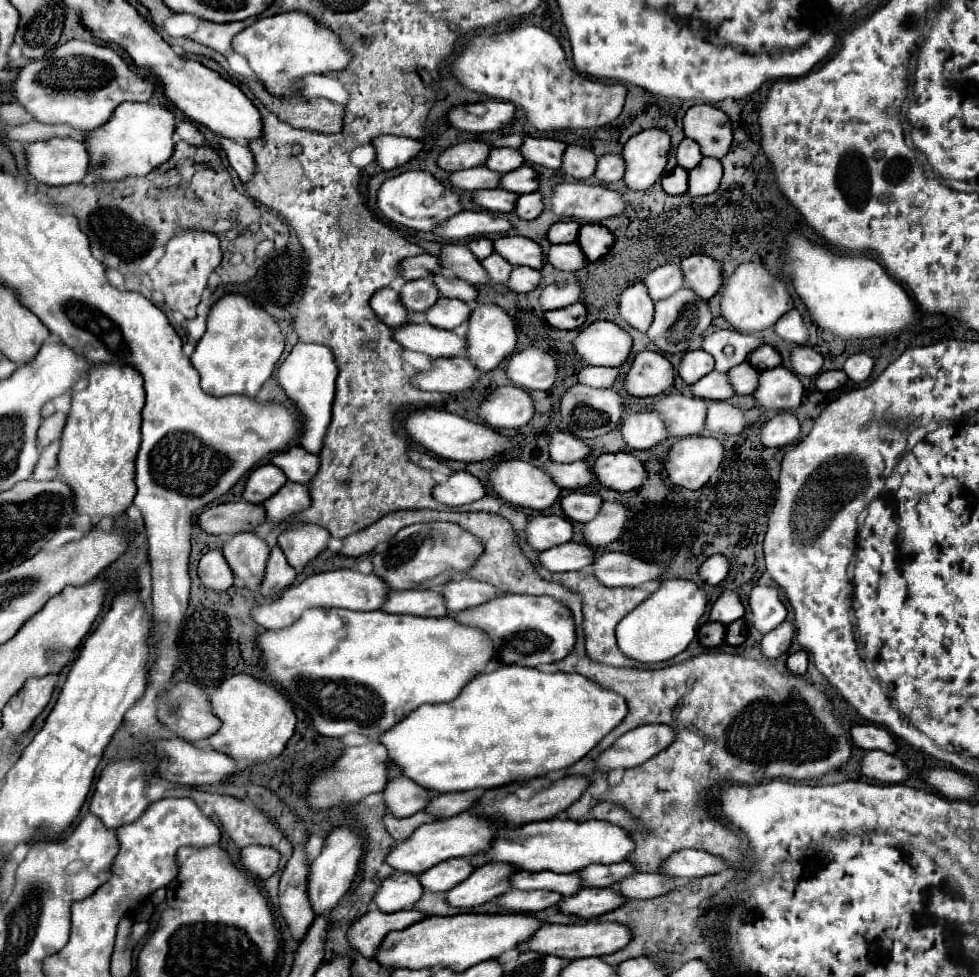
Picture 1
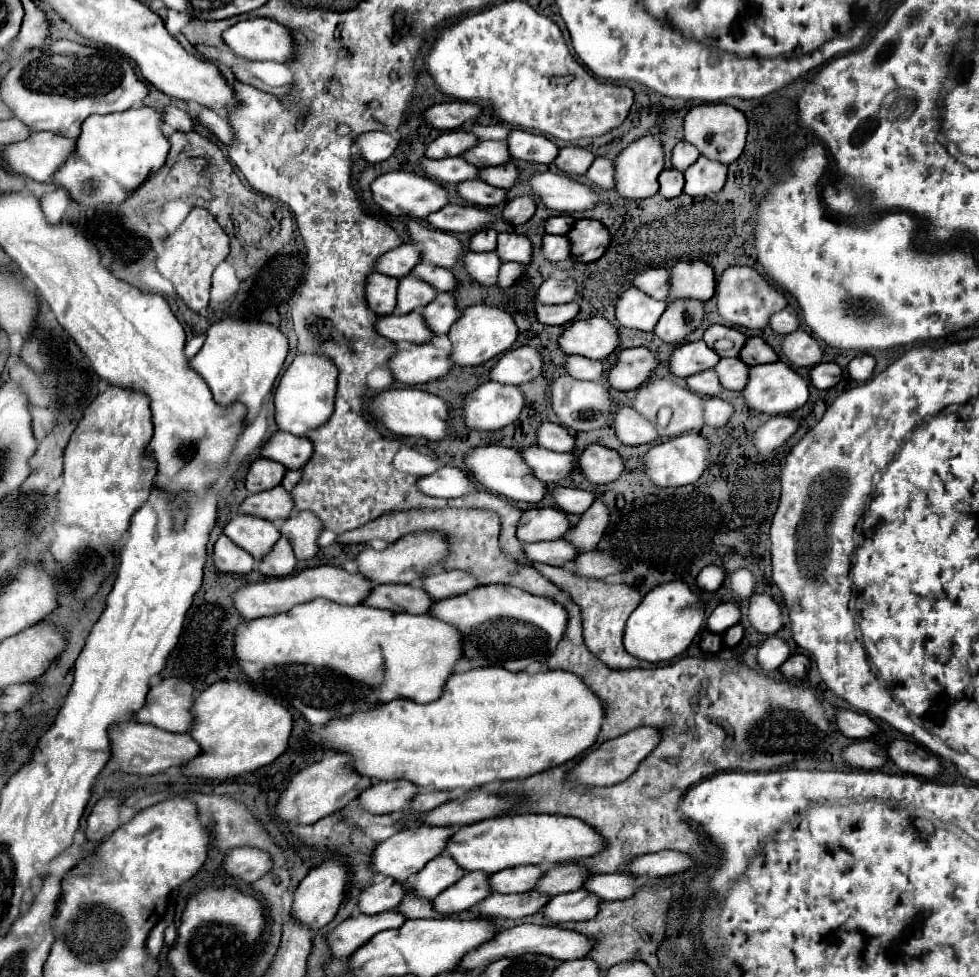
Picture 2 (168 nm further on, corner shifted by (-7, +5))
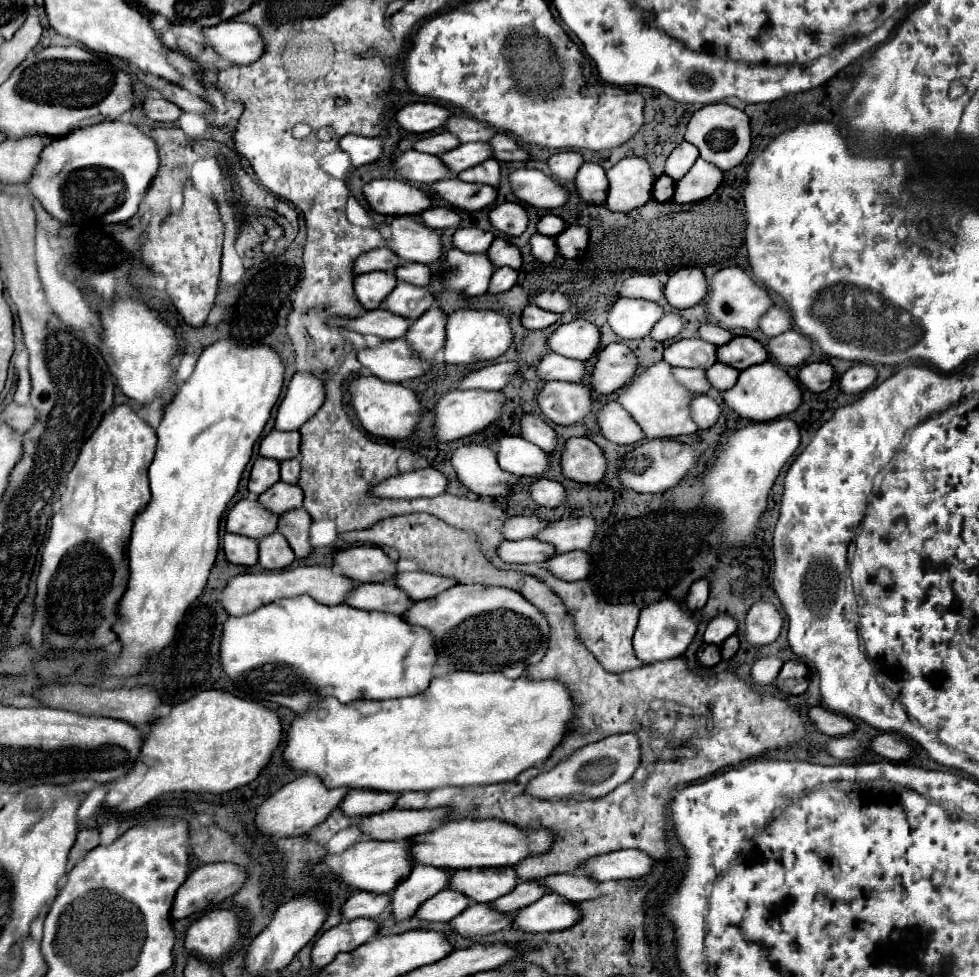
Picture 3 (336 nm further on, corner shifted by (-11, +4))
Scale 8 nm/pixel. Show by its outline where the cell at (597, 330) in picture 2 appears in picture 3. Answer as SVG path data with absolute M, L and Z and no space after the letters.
M572 320L556 328L548 338L548 348L556 354L574 360L588 360L596 354L600 344L598 328L588 320Z

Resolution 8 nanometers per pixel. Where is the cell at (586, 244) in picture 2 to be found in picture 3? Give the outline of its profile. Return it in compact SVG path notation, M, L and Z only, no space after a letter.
M568 226L556 236L558 254L564 258L580 258L588 246L588 230L584 226Z

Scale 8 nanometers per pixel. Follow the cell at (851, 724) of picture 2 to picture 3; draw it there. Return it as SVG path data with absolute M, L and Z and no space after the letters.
M814 706L808 710L808 722L814 724L816 730L828 736L846 736L854 730L854 722L844 714L836 714L822 706Z

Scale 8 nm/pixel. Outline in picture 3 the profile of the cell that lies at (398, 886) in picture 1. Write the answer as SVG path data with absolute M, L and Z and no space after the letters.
M356 892L352 894L346 904L342 906L342 918L344 920L356 920L356 918L378 918L388 908L390 894L384 896L368 896L368 892Z

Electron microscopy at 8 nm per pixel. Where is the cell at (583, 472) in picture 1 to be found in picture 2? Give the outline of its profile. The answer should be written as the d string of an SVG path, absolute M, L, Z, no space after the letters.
M528 447L522 453L524 461L532 467L534 475L548 485L556 485L558 481L568 477L576 467L576 459L572 453L556 453L544 447Z

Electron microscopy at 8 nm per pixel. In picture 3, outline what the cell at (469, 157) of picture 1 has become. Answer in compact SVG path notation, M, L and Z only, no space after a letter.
M444 130L444 132L438 132L438 134L434 134L434 136L428 136L428 138L418 140L418 142L414 144L414 150L438 156L438 154L442 154L442 152L446 152L446 150L456 148L458 144L460 144L458 138L456 138L454 134L450 134L450 132Z

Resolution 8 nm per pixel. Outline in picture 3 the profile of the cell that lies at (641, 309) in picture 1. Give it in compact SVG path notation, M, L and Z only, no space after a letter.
M618 298L608 312L608 324L622 340L636 340L646 338L662 316L664 310L656 302Z

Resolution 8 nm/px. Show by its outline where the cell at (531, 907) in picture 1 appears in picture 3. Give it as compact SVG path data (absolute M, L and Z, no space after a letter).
M472 904L450 922L450 928L462 938L476 938L480 932L490 934L490 932L508 928L512 922L512 916L514 914L492 912L488 904Z

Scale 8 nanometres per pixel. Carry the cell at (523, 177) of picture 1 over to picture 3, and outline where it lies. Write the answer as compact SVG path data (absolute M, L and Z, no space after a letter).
M488 158L482 164L460 172L458 178L464 180L464 182L480 182L480 184L488 184L488 186L498 186L500 184L500 166L498 166L498 160Z

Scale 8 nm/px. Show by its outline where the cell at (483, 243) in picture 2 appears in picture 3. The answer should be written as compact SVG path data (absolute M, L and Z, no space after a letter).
M458 228L452 236L452 242L456 248L464 252L486 252L494 240L492 232L484 232L480 228Z

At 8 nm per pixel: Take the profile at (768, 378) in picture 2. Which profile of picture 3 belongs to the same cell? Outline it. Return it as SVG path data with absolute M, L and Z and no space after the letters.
M766 360L762 364L754 364L740 372L738 382L722 394L724 402L742 418L750 418L756 422L768 422L778 416L786 416L794 412L802 402L800 386L774 362Z

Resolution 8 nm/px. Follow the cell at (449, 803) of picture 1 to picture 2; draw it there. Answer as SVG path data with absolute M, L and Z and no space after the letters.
M426 791L426 793L418 793L418 795L412 799L410 807L412 807L414 811L428 813L428 811L432 811L432 809L448 803L448 801L450 801L450 793L448 793L448 791Z

